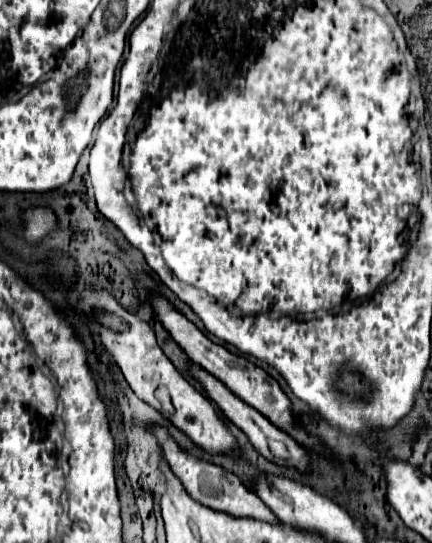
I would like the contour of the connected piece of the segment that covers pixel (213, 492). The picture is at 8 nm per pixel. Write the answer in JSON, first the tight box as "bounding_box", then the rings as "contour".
{"bounding_box":[154,427,280,525],"contour":[[[156,427],[154,431],[156,431],[156,437],[158,437],[158,441],[160,441],[162,449],[164,449],[164,457],[166,457],[166,461],[170,463],[172,473],[180,479],[182,487],[186,489],[186,493],[188,493],[194,501],[198,501],[198,503],[202,503],[204,507],[210,507],[210,509],[214,509],[214,511],[232,515],[232,517],[248,517],[248,519],[258,519],[258,521],[272,523],[272,525],[276,525],[276,523],[280,521],[280,519],[270,511],[270,507],[264,505],[264,501],[262,501],[256,493],[252,493],[250,489],[246,489],[246,487],[242,485],[242,481],[240,481],[236,475],[224,471],[224,469],[218,467],[218,465],[200,461],[200,459],[196,459],[194,455],[184,453],[184,451],[168,437],[166,429]]]}

